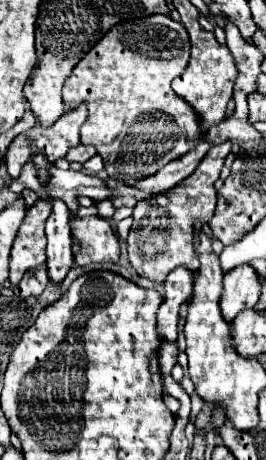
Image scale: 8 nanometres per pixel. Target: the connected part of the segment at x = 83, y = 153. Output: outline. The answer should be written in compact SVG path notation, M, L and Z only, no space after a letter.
M79 144L77 148L71 148L69 152L67 152L67 160L69 162L85 162L85 160L89 160L91 156L95 156L95 148L93 146L85 146L85 144Z

